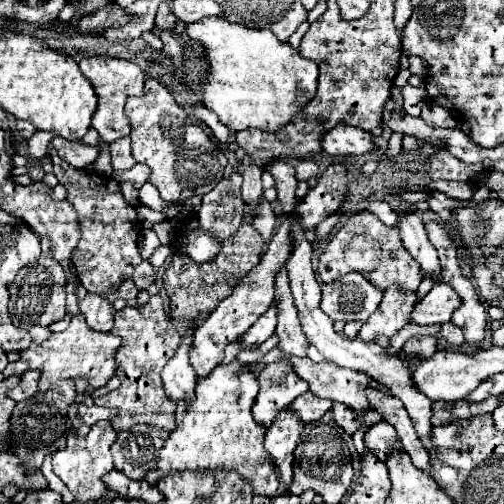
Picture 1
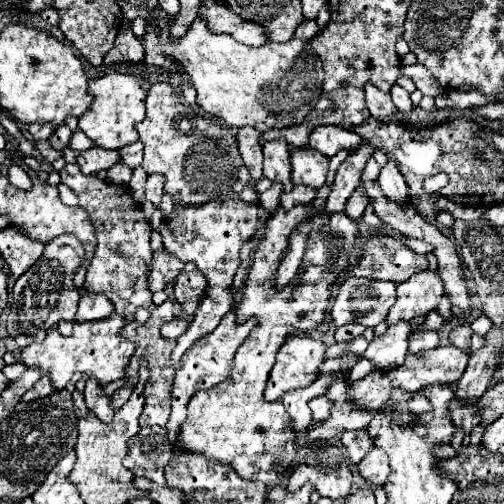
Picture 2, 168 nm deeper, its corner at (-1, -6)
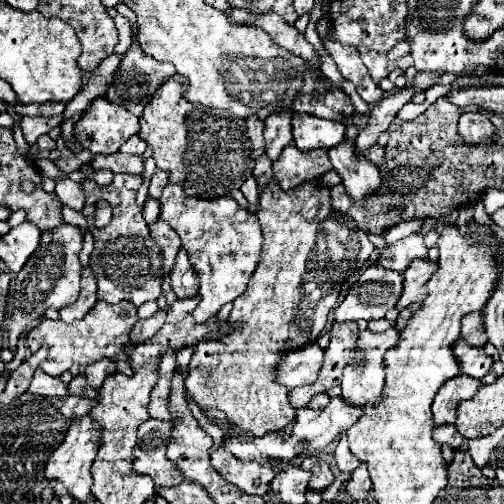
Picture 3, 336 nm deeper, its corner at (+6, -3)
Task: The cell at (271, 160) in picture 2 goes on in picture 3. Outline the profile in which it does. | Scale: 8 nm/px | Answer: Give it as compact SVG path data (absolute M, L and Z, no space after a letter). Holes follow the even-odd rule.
M288 111L288 113L272 113L264 121L266 123L266 129L264 129L266 155L270 157L270 161L276 161L280 157L282 149L292 143L290 119L292 119L292 111Z

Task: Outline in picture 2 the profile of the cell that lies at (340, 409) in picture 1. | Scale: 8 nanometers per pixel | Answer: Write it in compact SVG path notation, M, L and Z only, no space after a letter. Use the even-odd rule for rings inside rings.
M345 430L341 434L341 442L349 452L349 458L353 464L359 464L363 460L363 456L371 450L371 440L367 440L367 432L365 430L357 430L357 432L349 432Z

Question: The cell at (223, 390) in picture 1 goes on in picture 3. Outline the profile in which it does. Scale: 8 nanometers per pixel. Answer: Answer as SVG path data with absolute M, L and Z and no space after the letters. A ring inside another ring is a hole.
M320 179L306 181L304 185L298 185L290 191L282 191L280 185L266 185L258 203L258 221L264 231L258 269L254 271L246 293L234 301L234 309L228 317L228 323L232 325L230 333L220 339L196 345L194 357L190 361L192 369L186 379L186 389L200 409L214 407L228 415L228 423L214 421L216 425L222 425L222 431L228 435L266 435L272 431L292 431L296 409L290 405L288 389L276 383L274 377L276 365L280 363L280 353L288 353L288 349L298 349L318 339L328 321L328 313L338 305L342 285L350 275L366 267L366 261L374 251L374 245L368 237L356 237L362 233L354 221L324 221L334 211L330 207L330 187L322 185Z

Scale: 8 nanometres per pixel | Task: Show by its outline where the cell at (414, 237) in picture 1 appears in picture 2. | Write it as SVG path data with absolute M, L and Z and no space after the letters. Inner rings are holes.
M387 162L383 168L381 168L381 174L377 178L383 194L389 198L389 200L397 200L399 204L405 204L409 198L409 186L403 178L403 174L399 172L399 168L393 164L393 162Z

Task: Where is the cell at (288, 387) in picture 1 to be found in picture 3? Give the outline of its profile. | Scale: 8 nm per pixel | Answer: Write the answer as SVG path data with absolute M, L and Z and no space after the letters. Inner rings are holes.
M310 343L296 351L288 351L282 355L282 363L276 369L276 379L288 389L312 385L320 373L322 361L324 351L316 343Z

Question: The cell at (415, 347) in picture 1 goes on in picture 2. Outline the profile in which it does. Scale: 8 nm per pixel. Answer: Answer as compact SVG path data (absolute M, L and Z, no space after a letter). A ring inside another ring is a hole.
M417 330L409 336L409 352L421 352L427 348L437 348L437 346L439 346L439 334L437 332Z

